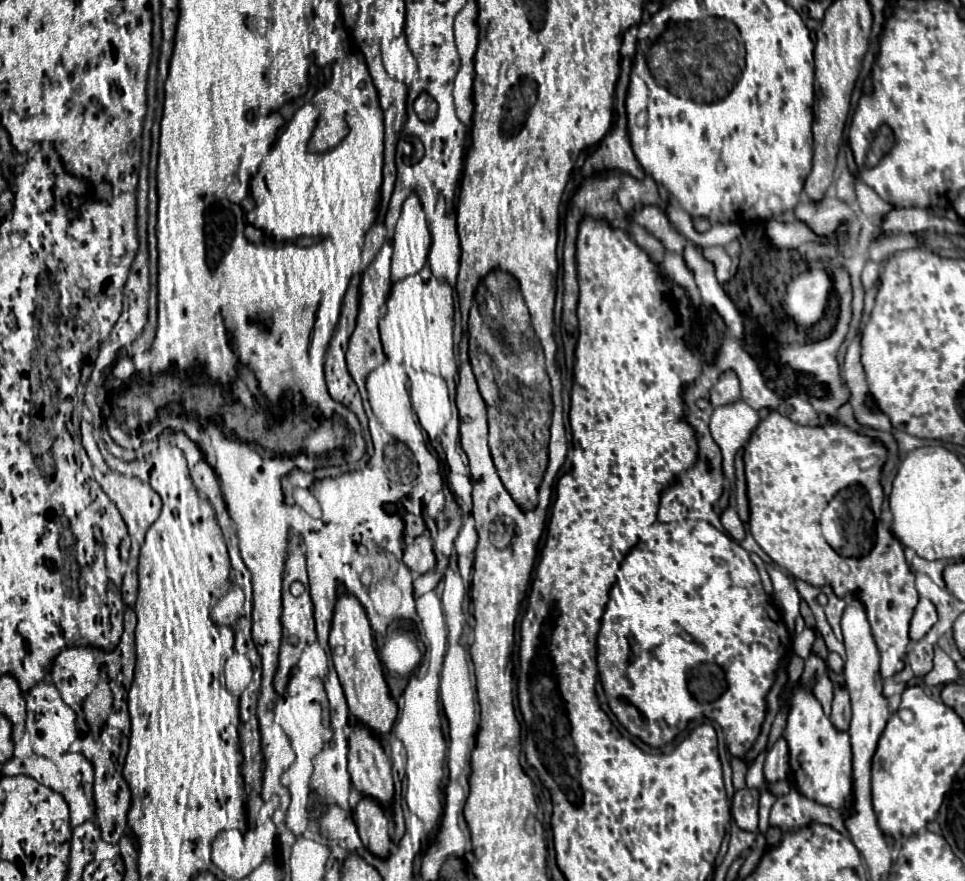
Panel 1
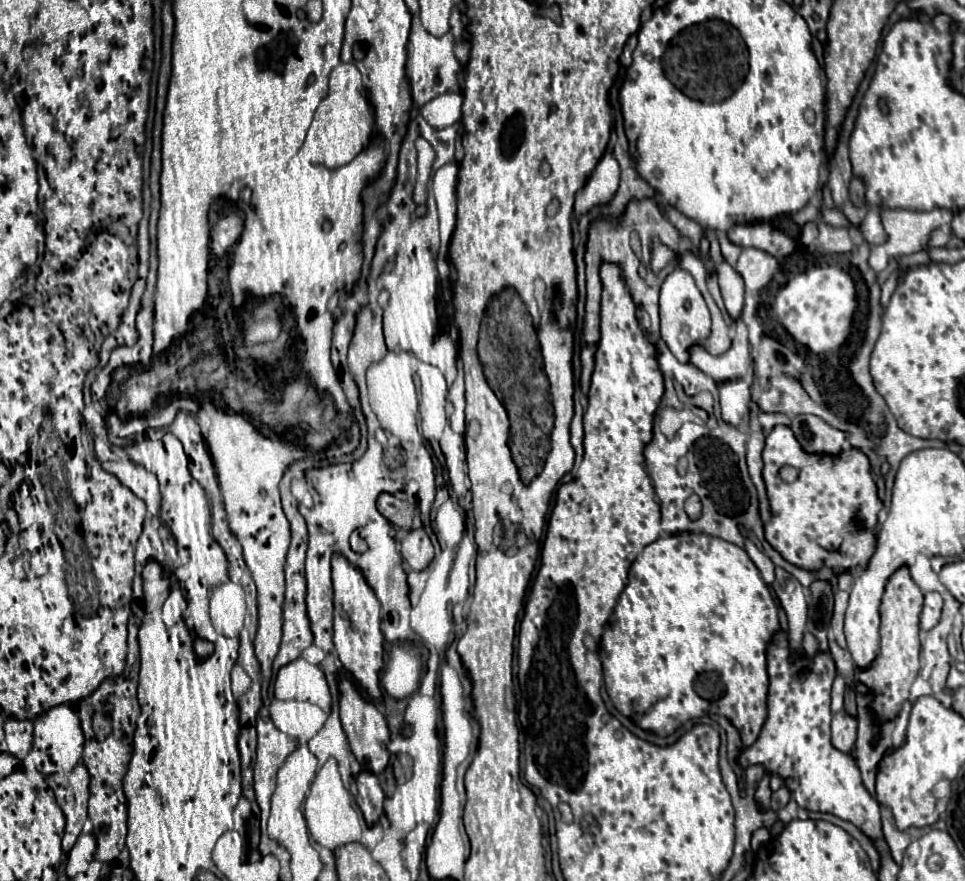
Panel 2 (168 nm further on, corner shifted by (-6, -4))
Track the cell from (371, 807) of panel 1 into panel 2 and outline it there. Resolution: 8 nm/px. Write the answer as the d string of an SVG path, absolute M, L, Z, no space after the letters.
M361 771L357 777L357 787L359 787L357 805L363 811L367 825L373 827L383 817L383 803L385 803L385 793L381 789L379 777L369 771Z

